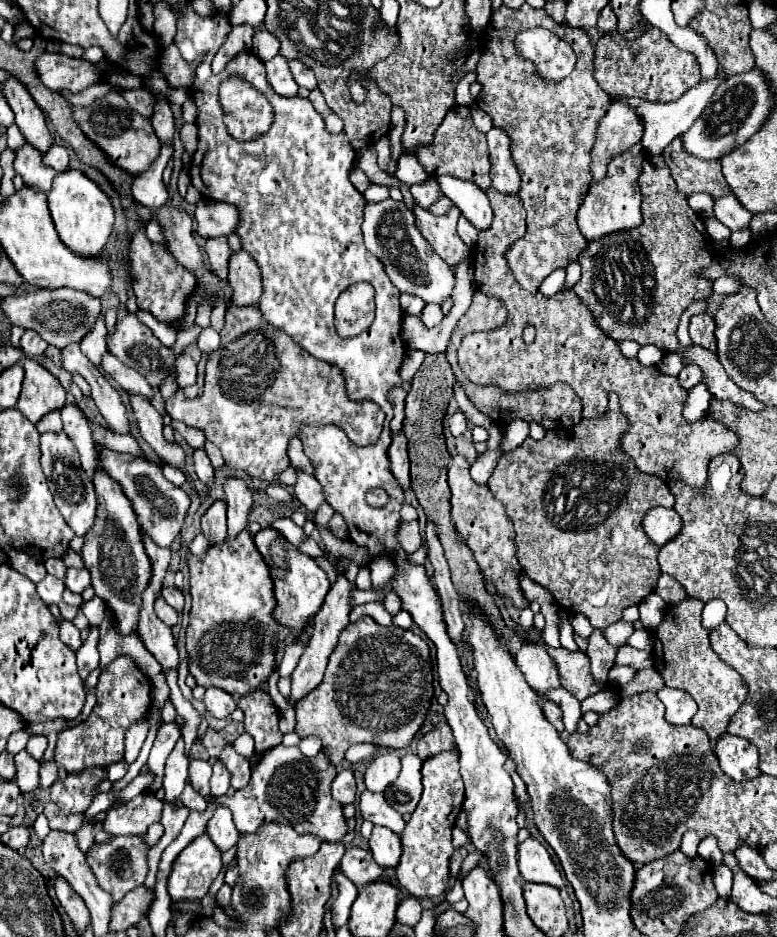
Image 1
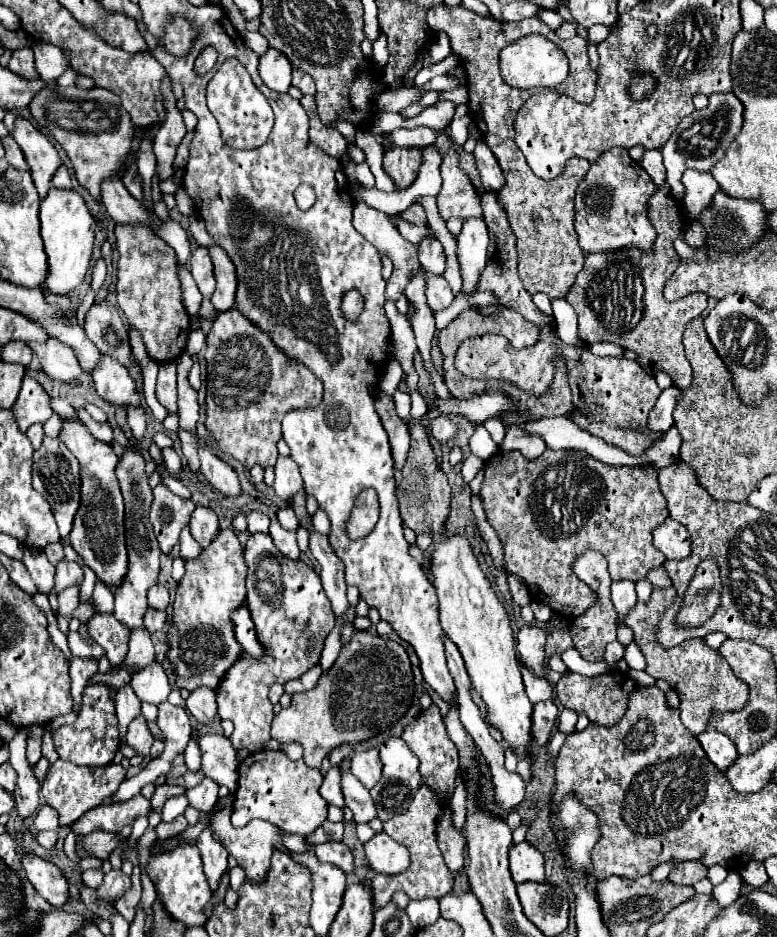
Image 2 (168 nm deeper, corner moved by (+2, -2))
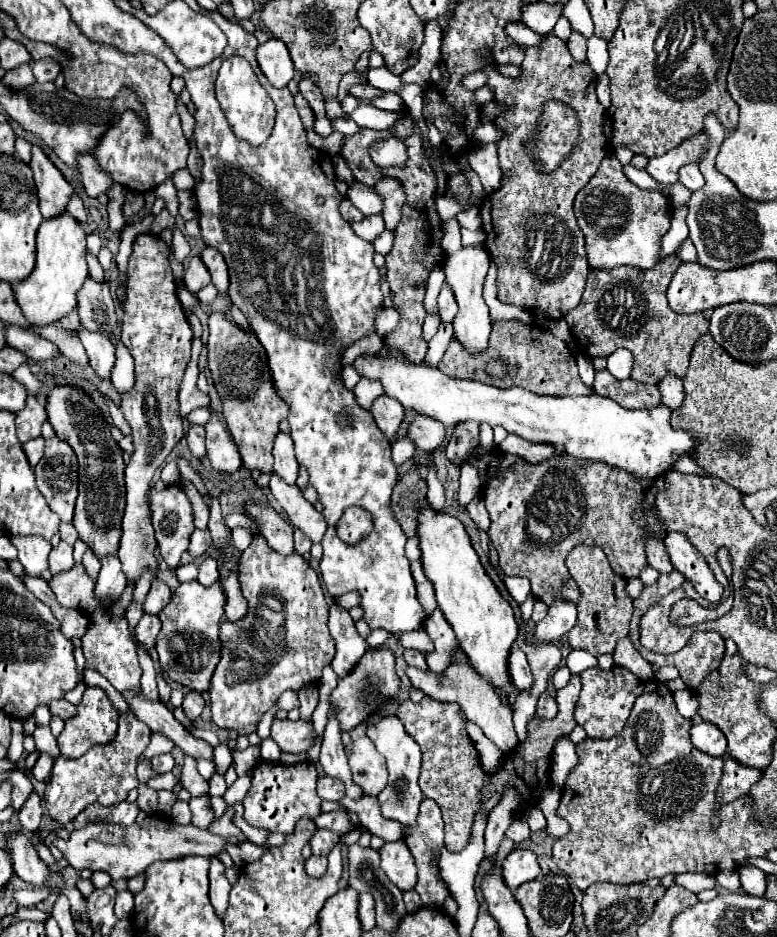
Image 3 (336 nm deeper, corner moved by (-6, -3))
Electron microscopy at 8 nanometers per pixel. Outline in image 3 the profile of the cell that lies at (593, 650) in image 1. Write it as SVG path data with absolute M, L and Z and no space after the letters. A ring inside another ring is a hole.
M577 545L567 555L569 575L579 585L579 603L577 603L577 623L567 633L567 641L573 649L585 649L591 655L599 657L601 653L613 653L619 639L629 633L629 619L633 613L631 597L625 591L627 579L613 573L603 549L595 545Z

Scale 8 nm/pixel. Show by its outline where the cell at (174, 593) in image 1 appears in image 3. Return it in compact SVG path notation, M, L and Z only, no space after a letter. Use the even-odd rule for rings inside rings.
M155 579L143 603L143 611L149 615L157 615L169 601L171 601L171 589L161 579Z

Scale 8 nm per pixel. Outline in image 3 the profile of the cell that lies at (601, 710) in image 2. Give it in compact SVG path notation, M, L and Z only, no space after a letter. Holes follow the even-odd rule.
M619 666L611 667L608 671L601 671L599 667L585 669L581 673L581 685L581 695L575 705L575 721L587 731L587 737L593 739L615 737L623 729L637 695L641 695L645 687L645 683L639 681L629 669Z

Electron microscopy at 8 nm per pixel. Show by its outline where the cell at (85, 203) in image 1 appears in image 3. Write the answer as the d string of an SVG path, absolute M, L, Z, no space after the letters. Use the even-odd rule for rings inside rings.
M63 213L39 225L35 237L37 241L35 267L29 277L11 285L15 301L19 303L31 327L53 325L75 309L75 293L79 291L79 285L83 285L89 273L85 263L85 251L87 251L85 239L87 235L83 233L81 225L69 213Z

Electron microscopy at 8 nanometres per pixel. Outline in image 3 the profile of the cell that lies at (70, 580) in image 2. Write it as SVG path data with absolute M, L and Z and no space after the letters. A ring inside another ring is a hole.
M61 541L49 553L49 571L51 573L61 573L65 569L71 569L71 565L75 565L75 561L73 561L73 549L65 541Z

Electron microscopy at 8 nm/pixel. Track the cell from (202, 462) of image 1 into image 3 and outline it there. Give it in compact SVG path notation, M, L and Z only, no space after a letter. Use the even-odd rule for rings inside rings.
M191 425L187 431L187 445L191 453L201 459L205 457L205 429L201 425Z

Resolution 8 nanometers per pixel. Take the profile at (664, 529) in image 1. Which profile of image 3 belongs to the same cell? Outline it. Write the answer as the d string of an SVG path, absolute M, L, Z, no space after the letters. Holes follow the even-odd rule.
M669 533L665 537L665 545L667 545L671 565L679 573L683 573L687 581L693 583L695 591L703 599L707 599L711 603L719 603L719 599L723 595L723 587L715 581L705 557L699 553L699 549L695 549L683 533Z

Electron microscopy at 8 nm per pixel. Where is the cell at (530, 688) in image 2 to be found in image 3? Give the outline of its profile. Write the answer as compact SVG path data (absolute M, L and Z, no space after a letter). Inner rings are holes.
M511 645L511 649L509 649L507 671L509 671L511 683L517 691L531 689L531 669L527 665L527 657L523 657L523 651L517 645Z

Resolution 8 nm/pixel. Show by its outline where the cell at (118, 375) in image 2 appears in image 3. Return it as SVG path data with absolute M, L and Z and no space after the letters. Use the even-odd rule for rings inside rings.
M79 325L77 333L79 341L85 347L85 353L89 357L89 365L95 369L95 373L103 379L109 379L111 367L115 363L115 347L113 343L99 331L87 331L85 327Z

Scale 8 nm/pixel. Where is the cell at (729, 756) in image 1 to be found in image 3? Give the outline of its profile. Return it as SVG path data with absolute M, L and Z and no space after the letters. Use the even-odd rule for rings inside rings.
M697 719L691 725L689 735L691 735L691 743L693 743L695 749L699 749L703 753L709 753L709 755L715 755L715 757L723 757L725 755L727 741L725 741L723 733L715 725Z

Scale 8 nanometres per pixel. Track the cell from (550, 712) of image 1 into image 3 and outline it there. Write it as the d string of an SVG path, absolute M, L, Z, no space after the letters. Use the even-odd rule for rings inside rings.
M541 693L539 701L537 701L537 717L551 719L551 717L555 717L555 713L557 713L555 699L551 695L547 695L547 693Z

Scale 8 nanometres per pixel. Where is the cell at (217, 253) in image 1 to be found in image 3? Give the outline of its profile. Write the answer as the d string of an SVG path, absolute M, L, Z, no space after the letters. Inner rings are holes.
M191 257L189 267L185 269L185 275L183 275L185 287L187 287L191 293L195 293L195 291L199 291L201 287L205 287L205 285L211 283L211 275L207 275L205 269L207 269L207 267L203 265L203 261L199 261L199 257Z

